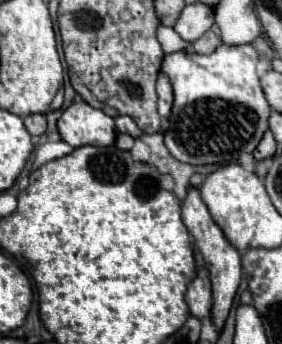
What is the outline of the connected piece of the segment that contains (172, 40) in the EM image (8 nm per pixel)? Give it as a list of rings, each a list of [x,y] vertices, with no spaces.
[[[164,25],[158,27],[158,43],[162,45],[162,51],[166,55],[176,53],[176,51],[184,51],[190,47],[190,43],[184,41],[172,27],[164,27]]]

